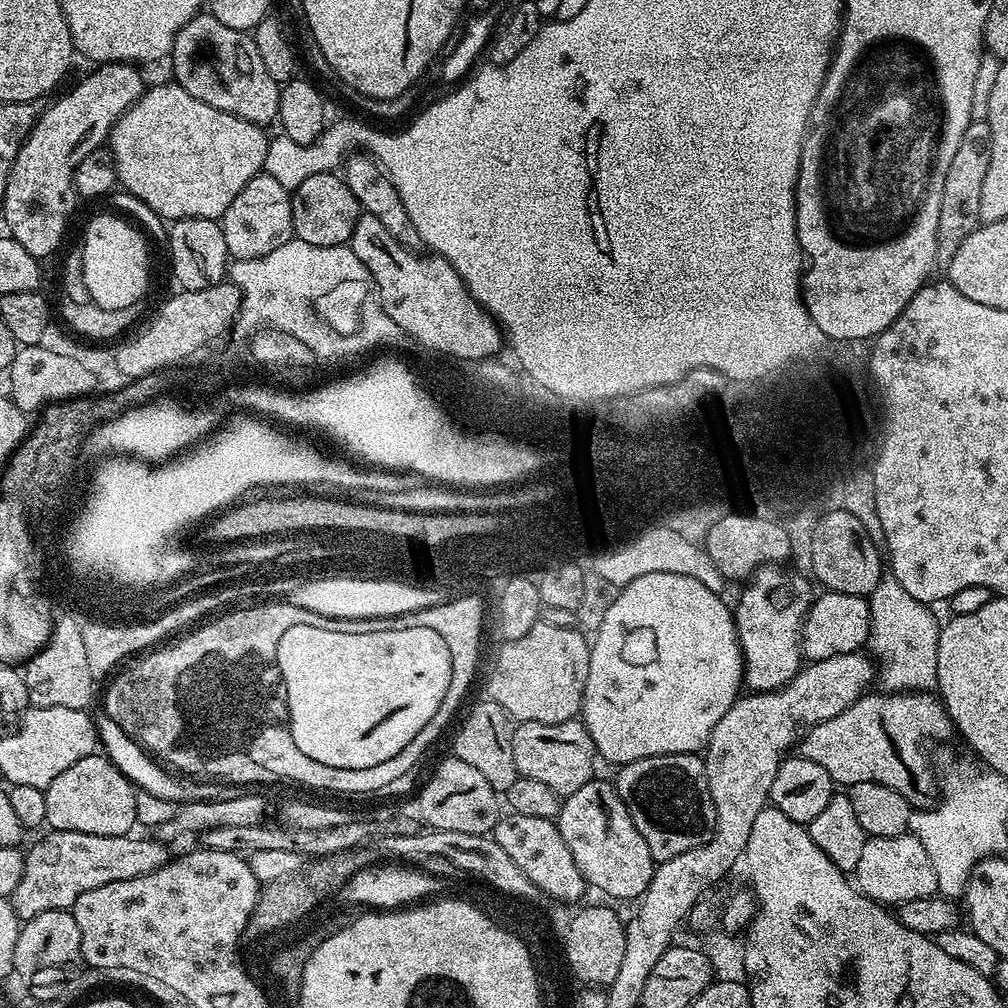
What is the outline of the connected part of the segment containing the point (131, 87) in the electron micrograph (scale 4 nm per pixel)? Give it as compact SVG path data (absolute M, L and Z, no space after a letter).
M101 64L93 67L93 72L81 84L76 84L65 96L57 95L48 109L41 111L36 117L36 124L24 140L14 158L14 166L10 170L10 178L6 182L6 194L2 198L4 204L4 224L7 235L14 237L30 254L45 258L60 248L64 240L64 231L68 228L68 219L72 216L72 203L78 200L75 186L76 167L86 154L97 151L100 144L109 139L116 120L146 91L146 83L140 77L141 69L135 64Z

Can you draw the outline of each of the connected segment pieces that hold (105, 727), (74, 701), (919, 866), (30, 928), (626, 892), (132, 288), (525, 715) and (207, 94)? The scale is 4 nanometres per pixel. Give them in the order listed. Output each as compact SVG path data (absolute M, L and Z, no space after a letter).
M98 718L98 740L108 759L120 767L122 774L127 776L137 789L143 790L149 796L177 802L225 800L226 798L242 798L243 796L270 797L270 783L268 782L230 782L229 780L213 782L208 778L185 778L183 775L173 774L167 767L157 763L152 751L144 746L143 741L132 736L128 730L120 732L108 718Z
M62 615L52 625L52 636L48 643L34 653L23 665L24 668L24 692L28 695L27 703L34 708L45 708L46 706L66 706L70 710L85 711L92 700L94 684L88 677L87 665L84 658L84 647L77 637L77 629Z
M911 834L894 838L870 836L866 846L862 846L862 855L854 873L854 884L863 895L885 906L899 906L914 902L914 898L926 898L937 895L938 878L934 878L934 865L922 842Z
M50 910L46 914L38 914L32 920L23 921L18 942L14 946L14 972L21 976L28 984L40 988L43 984L55 984L61 986L68 980L78 978L86 965L82 954L82 938L78 934L78 922L74 922L71 911Z
M593 778L582 786L582 790L574 790L574 794L563 797L560 815L555 822L560 828L562 838L566 838L566 846L570 846L570 854L574 854L574 862L578 862L578 870L584 875L585 885L597 888L616 900L632 900L643 896L650 886L650 878L654 871L654 861L650 854L650 846L646 846L642 834L638 834L638 826L630 818L630 810L622 802L616 792L615 783L608 784L601 778Z
M115 215L94 217L84 228L84 245L78 248L88 299L106 310L122 310L122 306L143 301L148 288L149 241L135 223Z
M538 622L522 638L501 643L496 656L496 669L488 680L487 699L492 700L516 722L566 722L581 711L586 690L586 674L590 670L589 637L584 637L576 628L550 626Z
M198 14L174 38L170 57L175 83L182 85L194 98L226 110L246 122L261 126L275 121L280 115L280 89L266 71L258 46L247 32L230 30L211 14Z

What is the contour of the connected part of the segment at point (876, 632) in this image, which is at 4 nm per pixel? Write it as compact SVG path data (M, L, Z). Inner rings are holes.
M891 578L882 579L867 601L870 606L867 647L872 648L871 655L878 661L879 687L886 692L927 692L935 689L942 624L936 621L933 609L918 602L918 598L910 598L898 581Z

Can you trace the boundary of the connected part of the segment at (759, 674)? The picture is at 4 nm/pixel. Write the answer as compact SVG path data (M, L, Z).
M769 566L753 572L747 583L741 587L745 588L740 592L740 601L734 604L736 637L740 639L740 652L744 655L743 683L747 687L749 684L753 693L772 692L783 684L789 684L802 667L800 631L808 607L812 605L814 591L812 592L806 577L799 576L796 572L787 572L786 569L784 566Z

